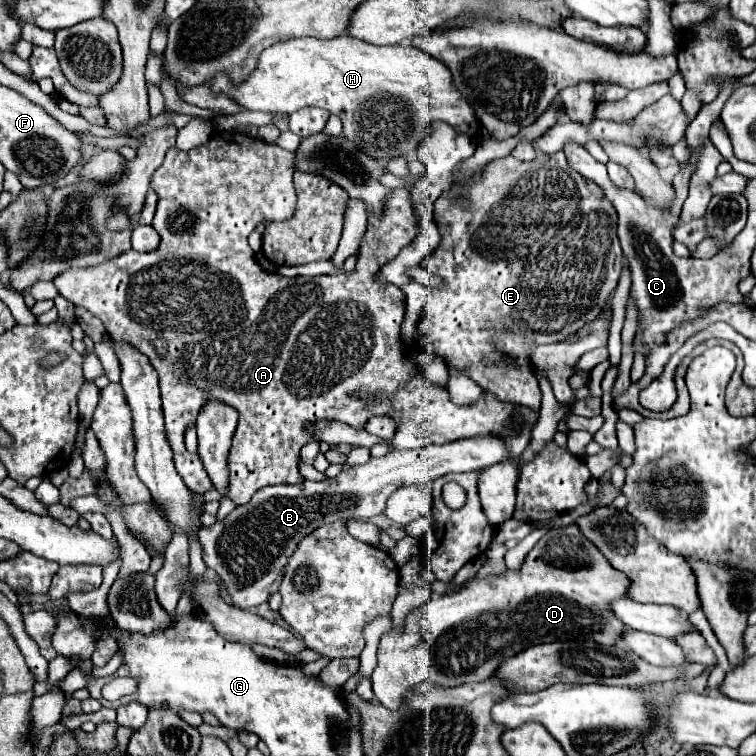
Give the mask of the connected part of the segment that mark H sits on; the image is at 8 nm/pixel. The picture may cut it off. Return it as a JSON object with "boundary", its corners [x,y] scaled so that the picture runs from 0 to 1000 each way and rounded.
{"boundary":[[[450,46],[442,52],[397,49],[365,57],[347,67],[339,91],[320,110],[307,110],[299,97],[288,97],[272,110],[280,123],[294,123],[320,139],[328,147],[360,147],[360,149],[389,149],[405,139],[434,144],[447,152],[455,165],[455,179],[471,189],[481,202],[511,216],[516,208],[545,205],[556,187],[566,179],[566,165],[577,157],[601,165],[606,173],[632,184],[635,165],[627,157],[624,142],[598,115],[598,99],[585,81],[577,81],[556,62],[532,60],[489,60],[466,46]]]}

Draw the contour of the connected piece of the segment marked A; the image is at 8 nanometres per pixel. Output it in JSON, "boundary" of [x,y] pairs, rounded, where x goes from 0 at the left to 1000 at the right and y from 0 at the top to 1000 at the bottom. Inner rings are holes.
{"boundary":[[[288,173],[288,181],[265,197],[222,197],[217,216],[206,224],[198,242],[198,250],[209,258],[209,276],[201,298],[214,313],[212,327],[188,337],[171,331],[127,353],[90,356],[71,369],[82,393],[101,406],[116,409],[138,427],[140,440],[151,451],[177,456],[177,462],[190,467],[206,488],[212,499],[220,578],[228,589],[233,623],[249,647],[257,652],[272,652],[278,647],[278,631],[272,628],[265,604],[259,599],[249,599],[243,591],[246,565],[259,557],[265,538],[278,528],[291,528],[317,546],[302,602],[300,656],[312,668],[331,663],[331,657],[352,642],[402,636],[394,623],[394,602],[399,589],[415,581],[407,573],[405,560],[423,554],[444,554],[471,567],[481,567],[481,560],[489,552],[513,549],[525,560],[517,583],[517,590],[525,595],[563,591],[571,586],[587,589],[632,575],[656,575],[672,589],[672,607],[688,604],[698,591],[704,565],[712,557],[709,544],[664,533],[646,517],[640,517],[627,536],[603,536],[595,530],[593,517],[563,504],[556,488],[548,488],[542,472],[534,467],[529,440],[537,409],[534,388],[524,377],[495,372],[495,361],[508,348],[519,345],[553,308],[553,290],[545,282],[542,255],[537,250],[519,253],[508,290],[487,290],[487,306],[474,335],[476,343],[466,361],[381,369],[354,361],[341,351],[336,332],[325,319],[320,319],[320,303],[339,303],[347,292],[376,292],[386,287],[392,253],[384,210],[384,200],[347,184],[331,184],[317,173]],[[206,446],[217,446],[225,456],[220,475],[206,472],[206,464],[198,456]],[[680,546],[690,546],[693,552],[688,567],[683,575],[664,575],[664,570],[677,562]]]}

